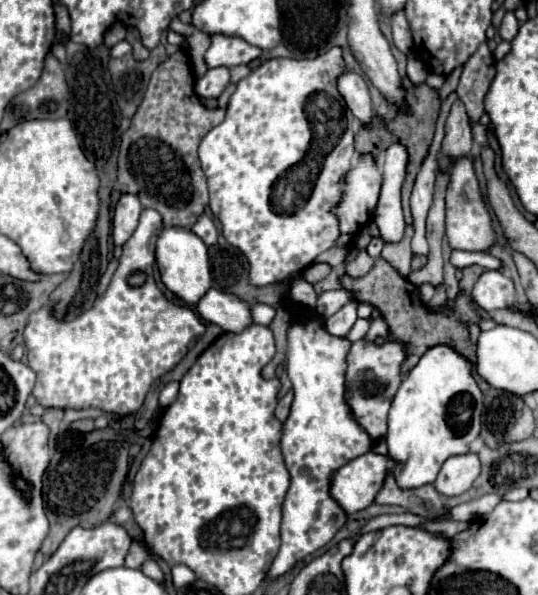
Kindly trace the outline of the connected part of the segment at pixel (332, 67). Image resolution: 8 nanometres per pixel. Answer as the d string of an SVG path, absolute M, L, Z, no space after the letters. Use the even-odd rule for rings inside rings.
M338 47L316 59L270 59L238 81L226 109L226 119L206 133L200 143L202 171L208 177L210 211L222 223L222 235L240 249L250 263L250 283L256 287L292 281L308 269L316 257L330 249L338 237L338 221L332 207L340 199L342 175L354 159L356 117L336 89L336 77L344 73Z

